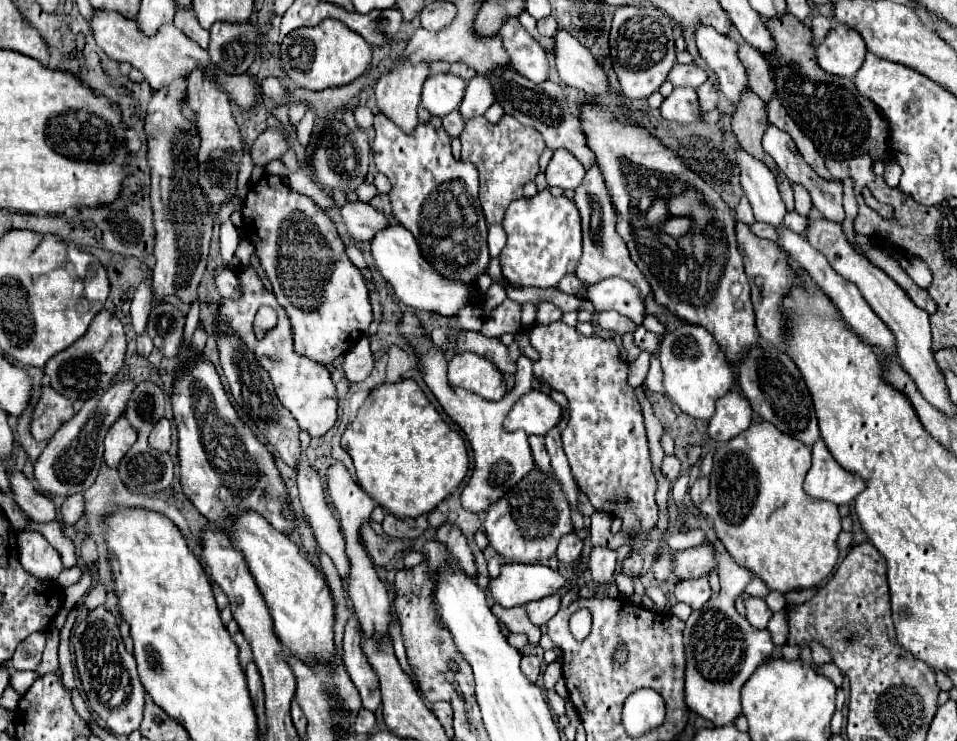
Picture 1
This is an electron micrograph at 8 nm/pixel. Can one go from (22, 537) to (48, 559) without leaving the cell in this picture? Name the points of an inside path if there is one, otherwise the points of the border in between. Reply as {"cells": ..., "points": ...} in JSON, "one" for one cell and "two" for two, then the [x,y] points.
{"cells":"one","points":[[36,545],[46,559]]}

